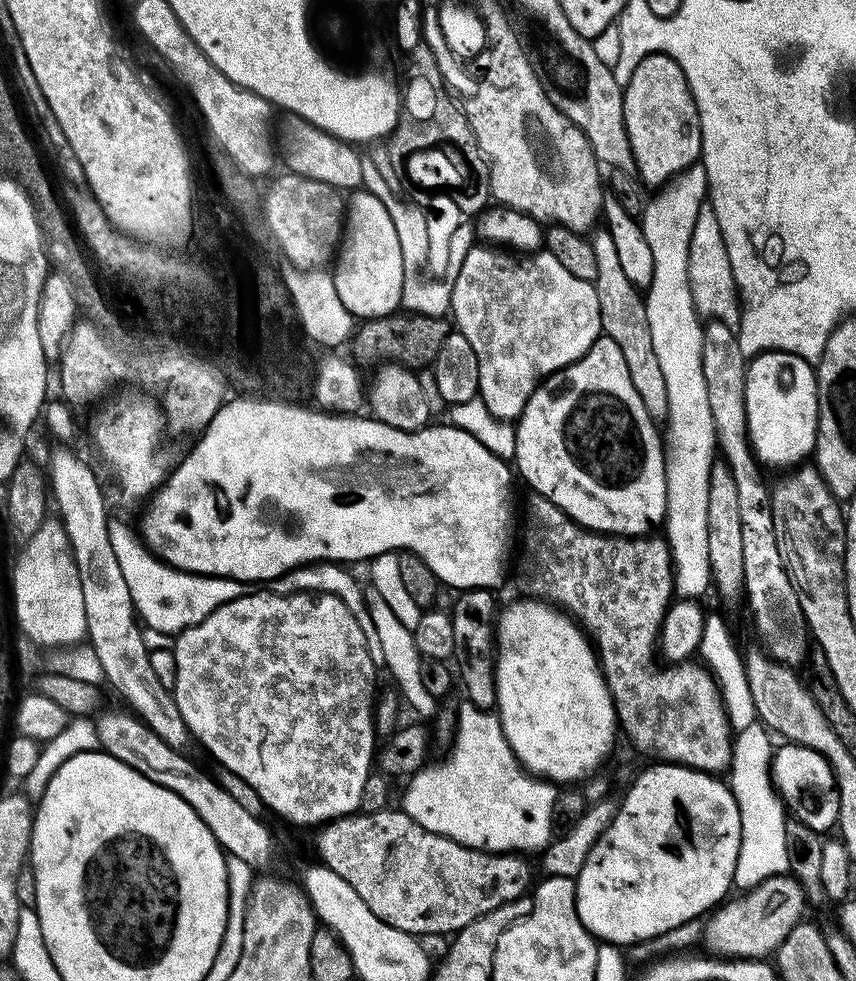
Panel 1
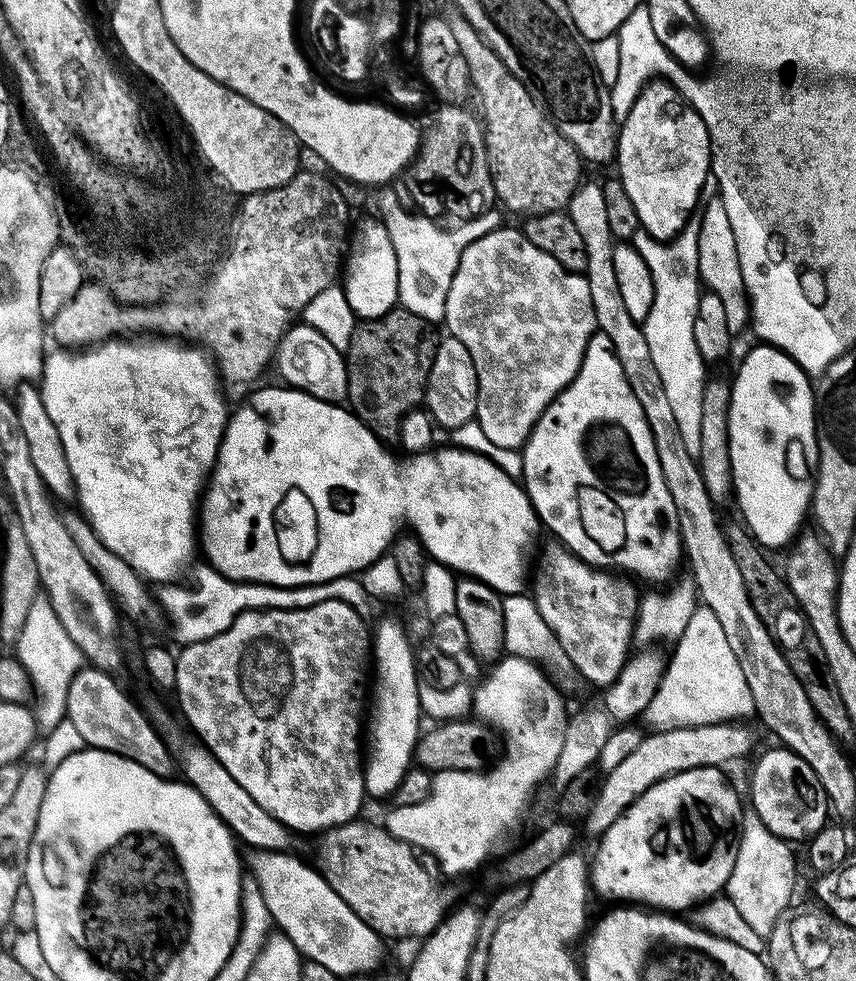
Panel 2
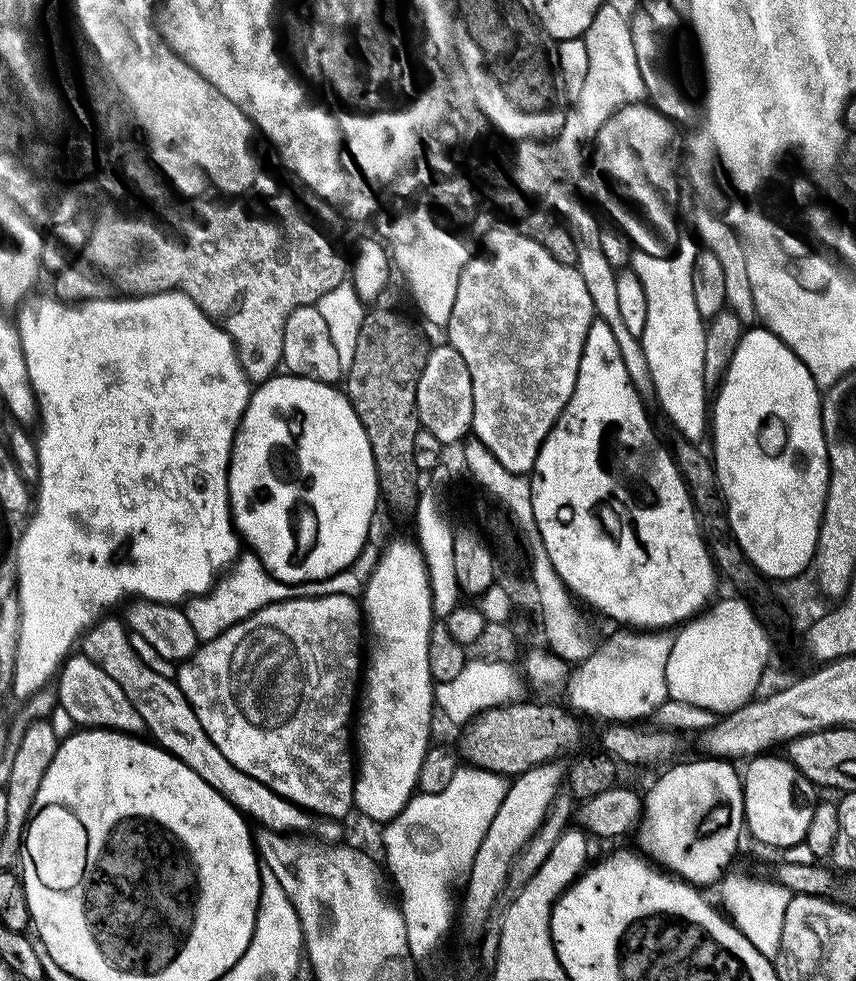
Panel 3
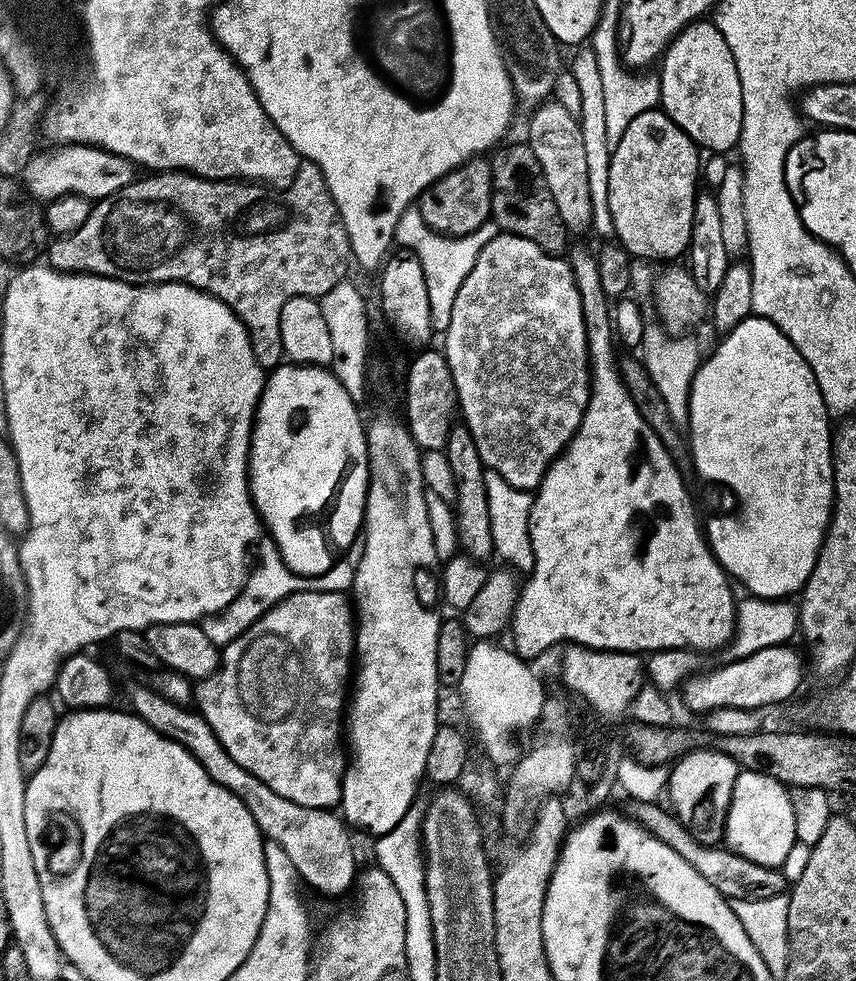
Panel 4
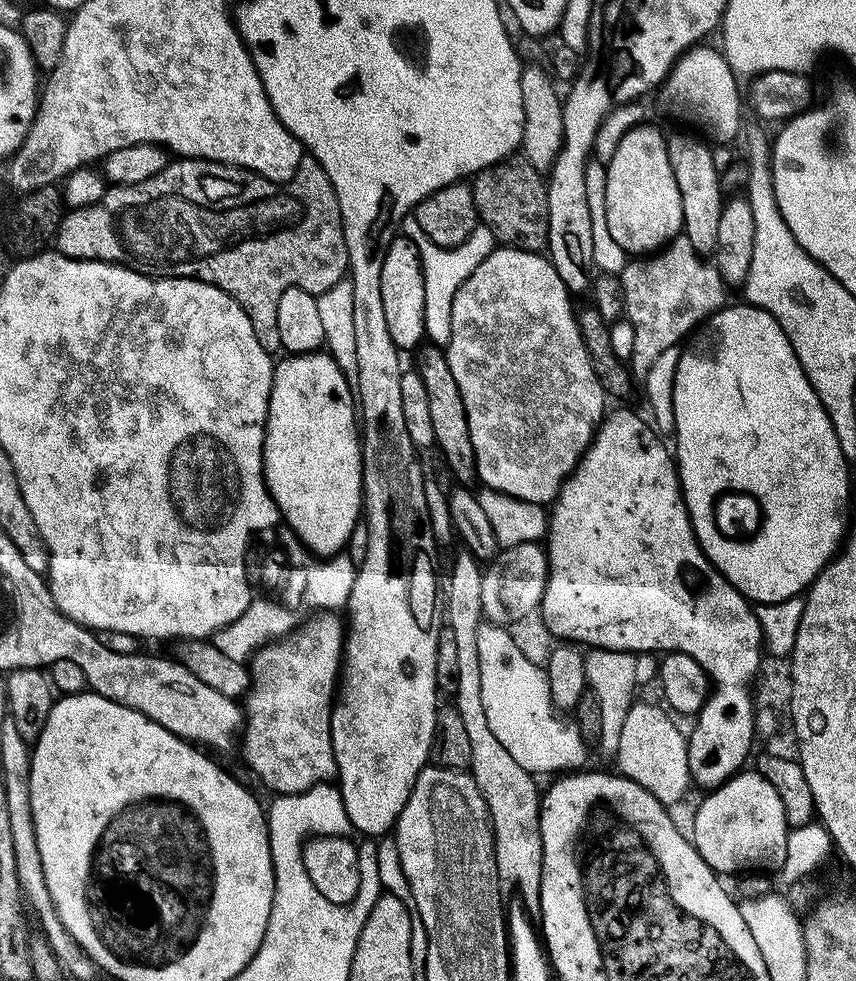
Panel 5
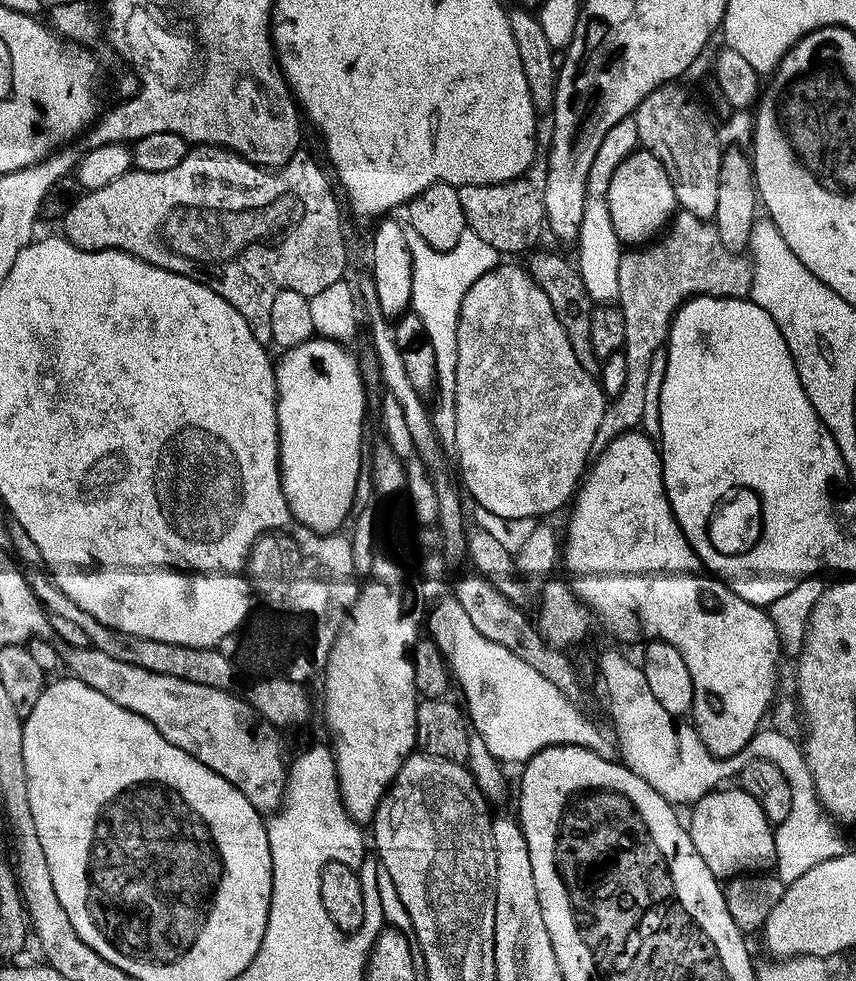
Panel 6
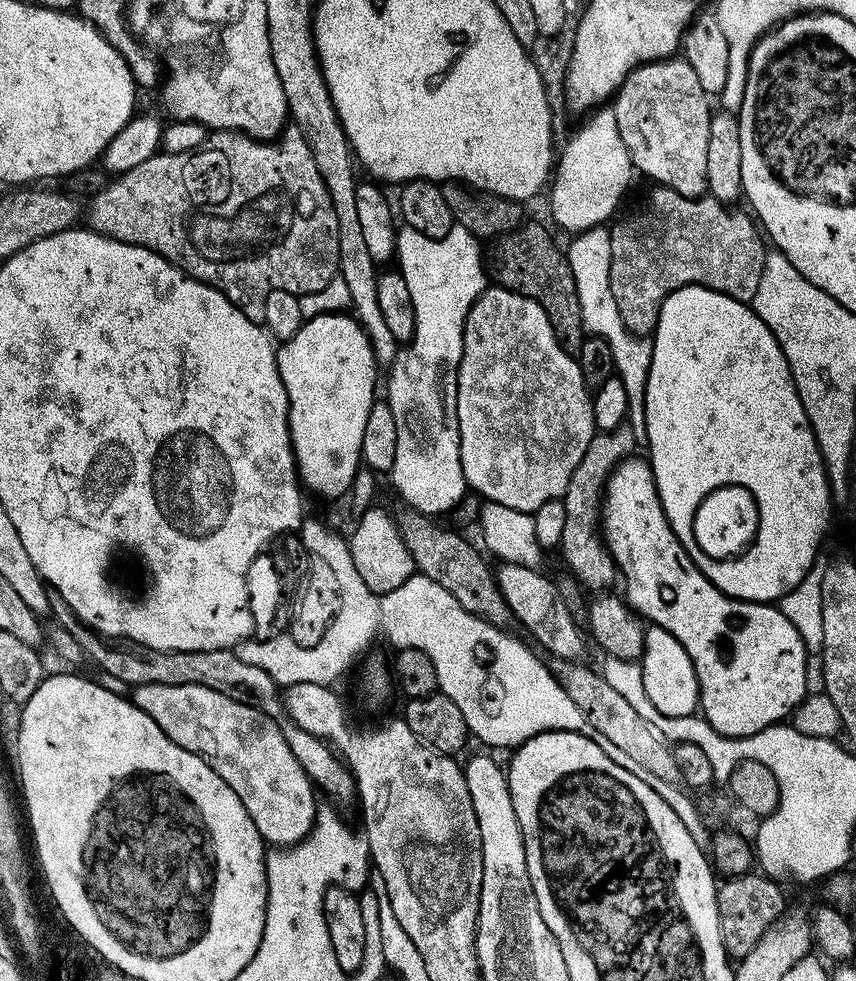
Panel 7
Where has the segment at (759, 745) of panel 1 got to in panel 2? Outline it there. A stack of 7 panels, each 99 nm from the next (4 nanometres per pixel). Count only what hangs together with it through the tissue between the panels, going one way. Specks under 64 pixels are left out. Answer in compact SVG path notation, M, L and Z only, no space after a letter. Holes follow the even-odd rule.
M747 813L744 820L743 842L725 891L750 928L758 935L766 936L792 900L796 884L796 864L789 850L791 847L757 821L755 813Z

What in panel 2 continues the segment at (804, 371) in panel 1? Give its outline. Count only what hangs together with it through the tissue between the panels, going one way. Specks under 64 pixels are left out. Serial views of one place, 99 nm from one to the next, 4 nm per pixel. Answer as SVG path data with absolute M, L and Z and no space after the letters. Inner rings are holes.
M756 346L744 356L744 361L740 364L740 369L736 372L736 380L731 381L732 397L728 407L728 442L730 444L730 470L732 471L732 491L734 501L740 507L739 519L745 528L748 529L753 540L765 550L771 548L787 549L792 541L796 539L801 531L800 523L804 516L809 515L812 502L812 486L816 474L816 467L820 464L820 455L818 454L818 442L816 441L816 398L814 395L814 384L810 377L799 368L799 366L788 357L785 352L779 348L771 346Z

